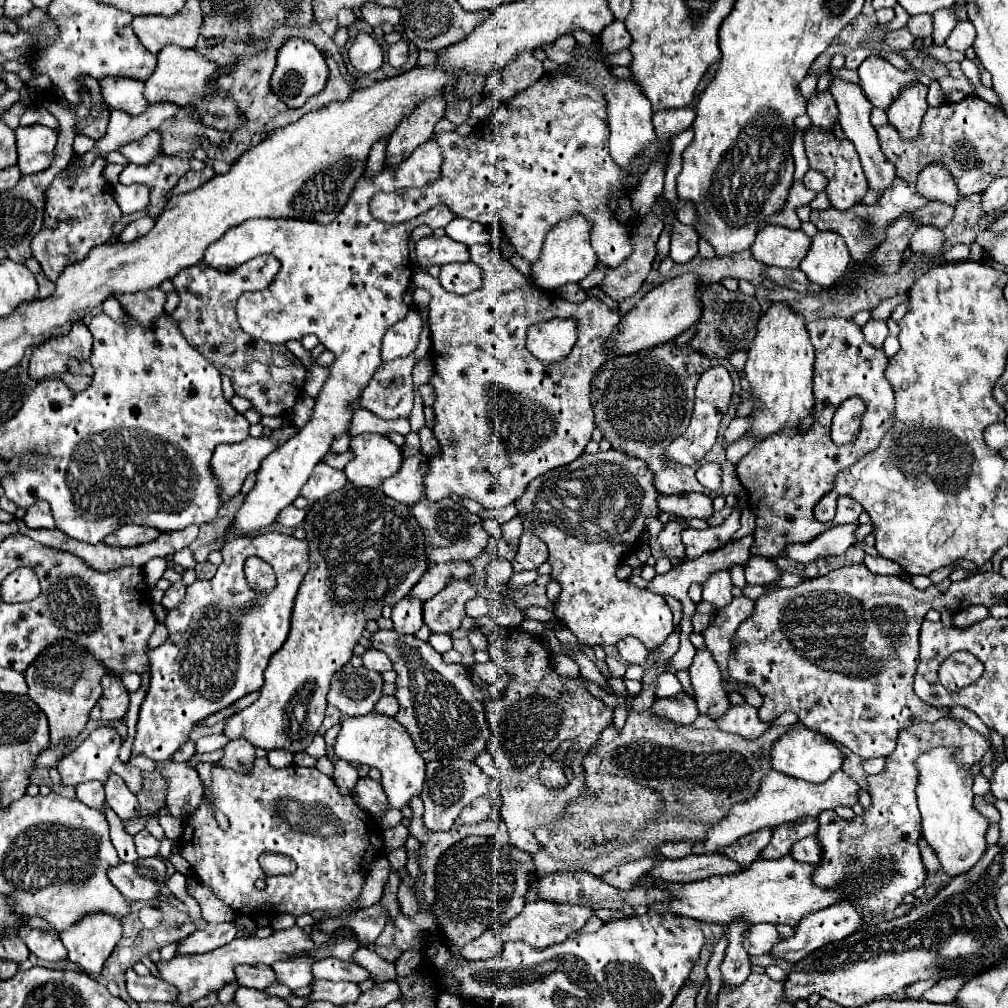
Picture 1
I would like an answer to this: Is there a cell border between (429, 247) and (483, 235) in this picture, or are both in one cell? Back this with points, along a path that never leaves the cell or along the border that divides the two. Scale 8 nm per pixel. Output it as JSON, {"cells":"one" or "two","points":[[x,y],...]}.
{"cells":"two","points":[[446,235],[449,238],[451,238],[451,240],[455,240],[455,242],[462,242],[463,244],[466,244],[469,247]]}

